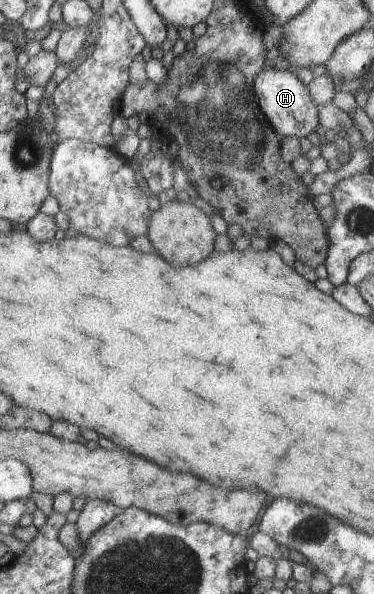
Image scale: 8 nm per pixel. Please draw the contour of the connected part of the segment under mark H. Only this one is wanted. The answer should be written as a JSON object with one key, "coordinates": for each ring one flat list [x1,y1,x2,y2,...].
{"coordinates":[[265,67,255,78,257,105,272,128,282,137,307,137,319,124,319,112,312,102,308,86,303,84,292,73]]}

